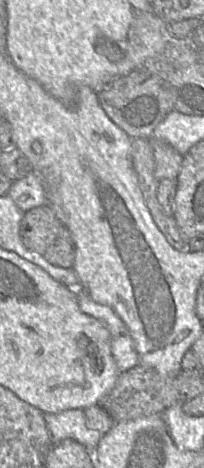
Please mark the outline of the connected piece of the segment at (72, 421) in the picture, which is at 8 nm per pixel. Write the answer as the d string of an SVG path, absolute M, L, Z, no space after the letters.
M69 409L60 413L44 413L48 431L53 442L73 439L94 451L103 437L97 430L89 429L83 409Z

